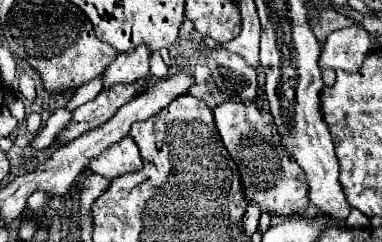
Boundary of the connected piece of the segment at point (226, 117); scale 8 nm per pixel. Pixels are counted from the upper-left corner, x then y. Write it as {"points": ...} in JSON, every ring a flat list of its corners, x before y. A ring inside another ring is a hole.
{"points":[[235,101,217,105,213,109,213,117,223,145,241,171,247,199,259,203,261,211,269,211,271,215,301,215,309,201,305,201,305,193,293,193,293,171,289,173,291,157,281,145,273,117,269,117,269,113,259,109,255,103]]}

